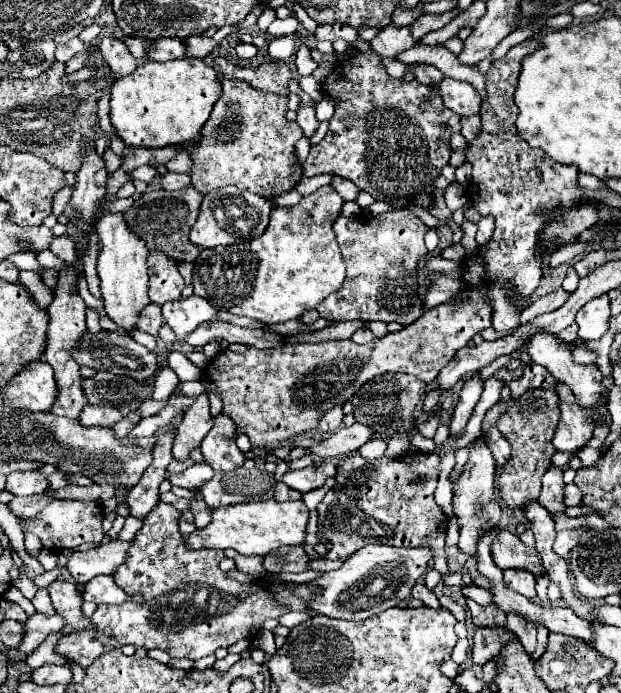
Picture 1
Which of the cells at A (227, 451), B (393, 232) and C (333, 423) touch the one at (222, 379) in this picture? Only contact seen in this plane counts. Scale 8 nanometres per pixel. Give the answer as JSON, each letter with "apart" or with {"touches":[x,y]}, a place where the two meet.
{"A":{"touches":[232,421]},"B":{"touches":[416,320]},"C":{"touches":[325,413]}}

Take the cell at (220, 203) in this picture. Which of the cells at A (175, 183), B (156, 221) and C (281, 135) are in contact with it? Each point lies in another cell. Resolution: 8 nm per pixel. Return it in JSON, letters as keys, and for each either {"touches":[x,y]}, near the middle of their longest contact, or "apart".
{"A":"apart","B":{"touches":[194,224]},"C":{"touches":[239,190]}}

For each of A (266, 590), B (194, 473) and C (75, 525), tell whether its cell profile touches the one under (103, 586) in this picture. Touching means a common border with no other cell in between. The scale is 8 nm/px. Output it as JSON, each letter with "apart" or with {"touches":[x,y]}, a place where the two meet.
{"A":{"touches":[119,587]},"B":"apart","C":"apart"}

